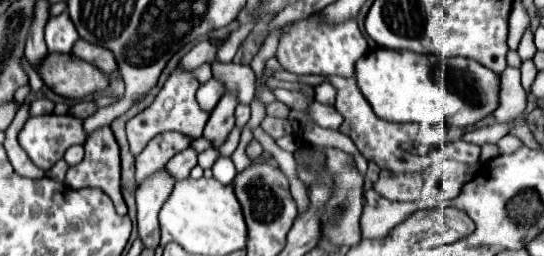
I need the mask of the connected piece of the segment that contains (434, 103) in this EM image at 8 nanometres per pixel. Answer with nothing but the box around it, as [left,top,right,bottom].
[355,48,501,128]

